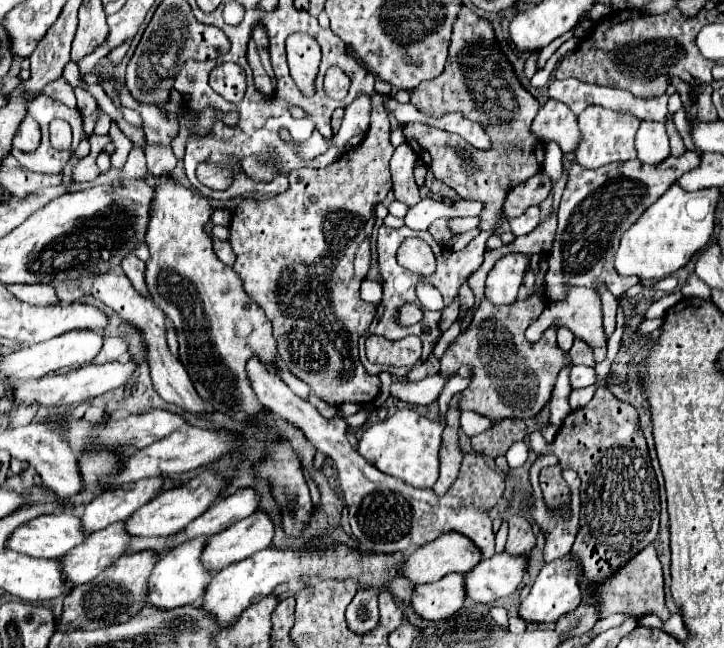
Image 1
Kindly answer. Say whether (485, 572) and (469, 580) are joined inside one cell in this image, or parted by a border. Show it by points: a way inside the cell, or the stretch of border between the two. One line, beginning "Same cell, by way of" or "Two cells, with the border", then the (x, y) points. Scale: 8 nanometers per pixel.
Same cell, by way of (477, 580)

